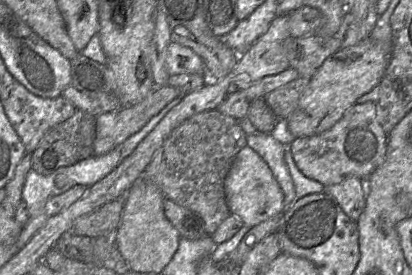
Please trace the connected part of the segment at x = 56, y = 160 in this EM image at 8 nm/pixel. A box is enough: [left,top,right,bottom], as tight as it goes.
[31,110,96,175]

